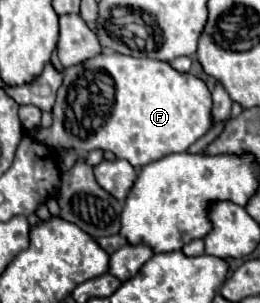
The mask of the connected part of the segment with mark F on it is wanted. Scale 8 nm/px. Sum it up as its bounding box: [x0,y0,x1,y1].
[35,53,213,169]

